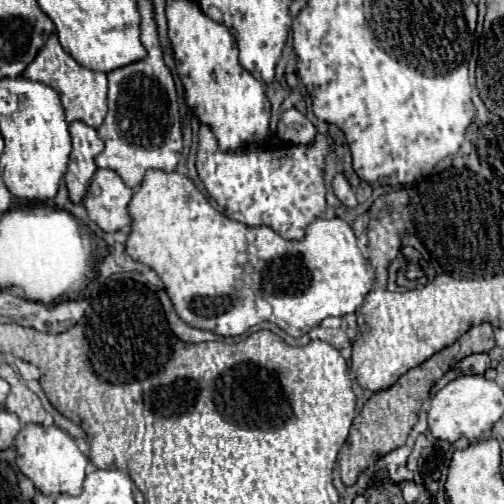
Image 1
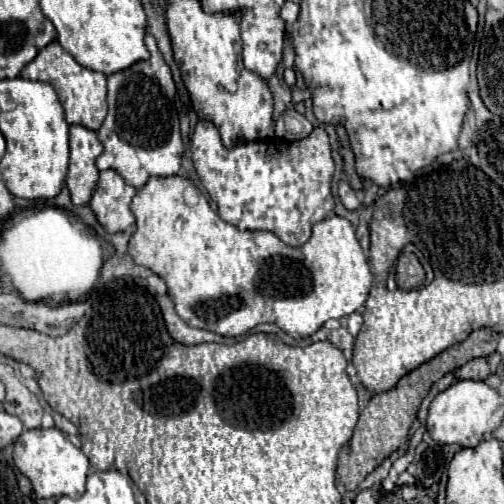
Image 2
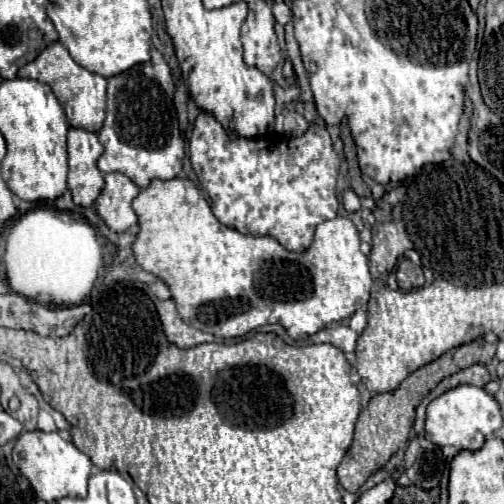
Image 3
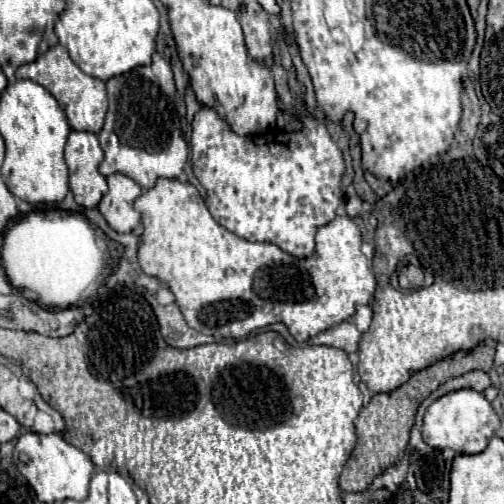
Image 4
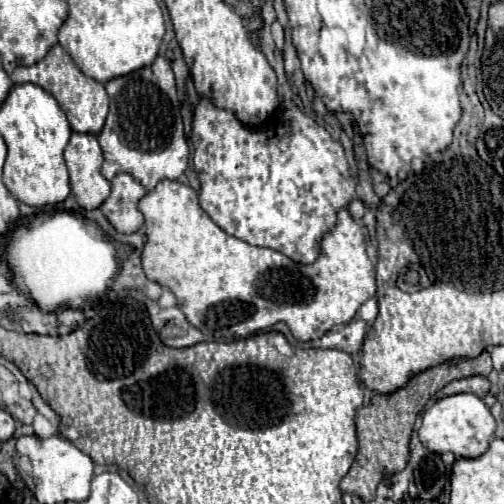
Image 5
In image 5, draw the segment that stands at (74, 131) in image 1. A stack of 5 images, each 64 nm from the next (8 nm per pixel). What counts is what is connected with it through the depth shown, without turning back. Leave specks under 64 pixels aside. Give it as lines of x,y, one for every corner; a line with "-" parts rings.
74,132
64,150
64,158
70,170
70,188
76,202
84,210
100,208
110,196
112,186
100,172
104,158
96,136

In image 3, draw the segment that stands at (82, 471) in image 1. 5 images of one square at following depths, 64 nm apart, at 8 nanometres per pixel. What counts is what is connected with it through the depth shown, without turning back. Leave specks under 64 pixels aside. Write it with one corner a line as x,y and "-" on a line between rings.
24,432
18,436
12,450
14,464
30,480
36,496
44,502
58,502
62,498
84,498
88,494
88,478
92,472
90,458
72,442
60,438
58,432

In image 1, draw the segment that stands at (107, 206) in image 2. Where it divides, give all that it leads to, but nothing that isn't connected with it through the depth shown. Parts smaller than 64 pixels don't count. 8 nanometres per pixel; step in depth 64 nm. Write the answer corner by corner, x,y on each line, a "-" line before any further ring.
98,170
90,182
84,206
90,220
104,232
118,232
132,224
128,214
132,194
132,188
128,188
114,170

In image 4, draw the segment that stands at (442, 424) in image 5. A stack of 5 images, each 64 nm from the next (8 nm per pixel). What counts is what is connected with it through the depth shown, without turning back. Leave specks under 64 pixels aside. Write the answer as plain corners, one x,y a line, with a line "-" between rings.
456,390
430,404
424,414
422,438
428,446
436,450
452,448
456,454
480,454
498,426
500,420
492,410
492,404
484,398
484,394
476,390

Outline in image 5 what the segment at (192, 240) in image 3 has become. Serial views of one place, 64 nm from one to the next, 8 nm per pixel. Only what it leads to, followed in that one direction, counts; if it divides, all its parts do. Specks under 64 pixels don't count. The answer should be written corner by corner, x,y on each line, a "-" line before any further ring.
162,180
152,192
144,196
138,204
140,212
146,218
146,246
144,246
144,274
168,290
174,292
180,310
192,326
202,334
214,338
216,342
230,342
238,338
248,338
250,334
274,326
276,322
286,322
296,340
316,340
324,336
338,324
348,324
358,308
376,294
376,270
370,258
366,256
364,232
362,226
354,222
348,208
338,212
338,224
322,240
322,256
314,264
296,264
284,254
250,246
224,230
220,230
210,216
200,208
198,194
180,182

